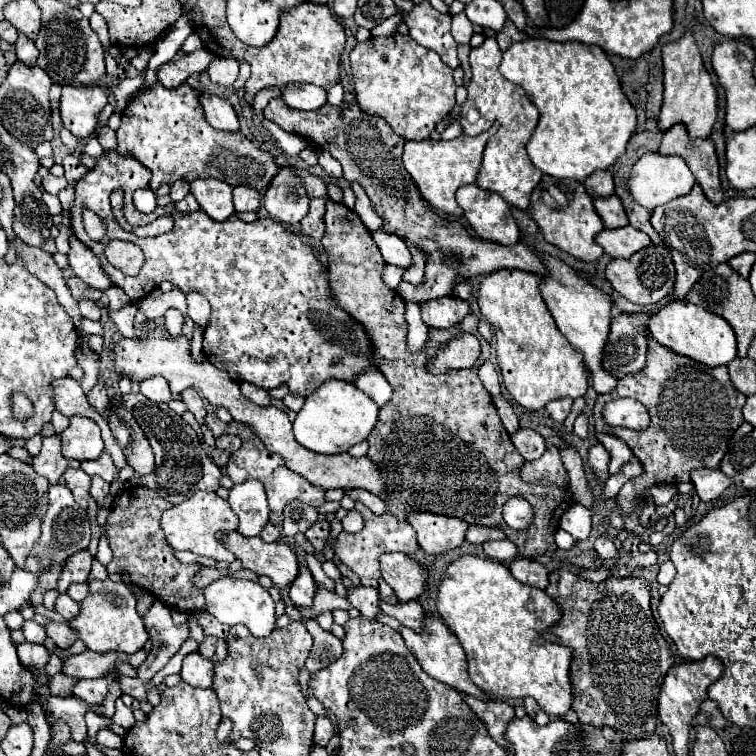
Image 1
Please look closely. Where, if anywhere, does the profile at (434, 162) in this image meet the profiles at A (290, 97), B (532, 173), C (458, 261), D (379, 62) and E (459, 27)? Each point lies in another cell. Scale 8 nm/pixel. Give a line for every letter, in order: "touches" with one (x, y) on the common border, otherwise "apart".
A: apart
B: touches (484, 147)
C: touches (413, 180)
D: touches (416, 139)
E: apart

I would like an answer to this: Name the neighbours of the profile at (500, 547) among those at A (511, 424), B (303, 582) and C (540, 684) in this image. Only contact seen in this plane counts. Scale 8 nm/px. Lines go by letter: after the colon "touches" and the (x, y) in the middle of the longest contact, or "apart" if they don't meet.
A: apart
B: apart
C: touches (495, 560)

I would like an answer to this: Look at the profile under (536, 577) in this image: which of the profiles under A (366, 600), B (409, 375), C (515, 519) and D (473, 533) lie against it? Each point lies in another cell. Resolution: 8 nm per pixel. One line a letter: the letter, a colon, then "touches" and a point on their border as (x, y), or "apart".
A: apart
B: touches (526, 557)
C: apart
D: apart

